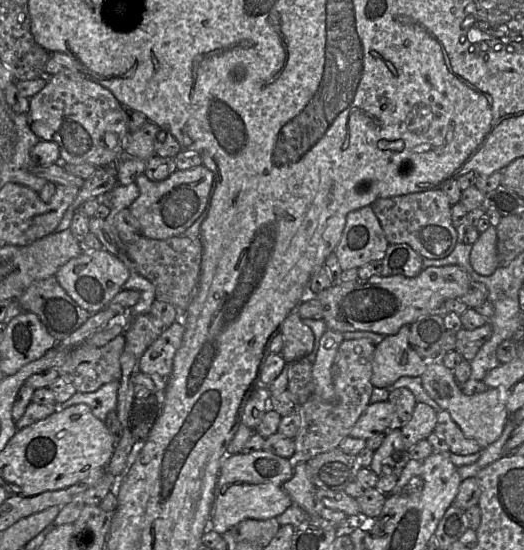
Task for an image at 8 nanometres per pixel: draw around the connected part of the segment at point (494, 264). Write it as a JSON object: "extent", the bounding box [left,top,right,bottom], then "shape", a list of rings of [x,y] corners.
{"extent":[470,226,499,276],"shape":[[[490,226],[484,233],[480,234],[472,245],[470,263],[472,268],[482,276],[492,275],[499,267],[496,228]]]}

